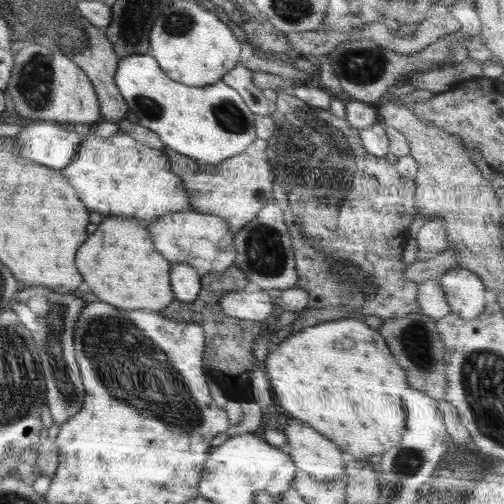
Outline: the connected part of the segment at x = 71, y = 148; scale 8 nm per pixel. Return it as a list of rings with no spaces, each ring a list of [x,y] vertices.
[[[51,121],[22,123],[22,130],[15,138],[20,156],[59,171],[72,161],[82,141],[77,133]]]

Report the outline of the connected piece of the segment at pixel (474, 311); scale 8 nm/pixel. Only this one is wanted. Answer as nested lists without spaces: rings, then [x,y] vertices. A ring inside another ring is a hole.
[[[454,268],[444,272],[440,280],[452,314],[462,320],[474,320],[482,314],[488,291],[476,274],[467,269]]]

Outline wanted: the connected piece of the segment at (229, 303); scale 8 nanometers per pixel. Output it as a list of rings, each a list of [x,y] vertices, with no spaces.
[[[258,288],[238,289],[220,297],[222,312],[242,320],[264,321],[276,307],[268,291]]]

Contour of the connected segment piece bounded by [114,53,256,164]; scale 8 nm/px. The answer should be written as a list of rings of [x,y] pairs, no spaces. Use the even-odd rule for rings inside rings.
[[[149,53],[120,58],[114,80],[129,110],[138,118],[138,123],[158,134],[165,146],[191,159],[218,164],[244,153],[256,140],[253,112],[239,92],[222,80],[203,87],[186,86],[168,77]]]

